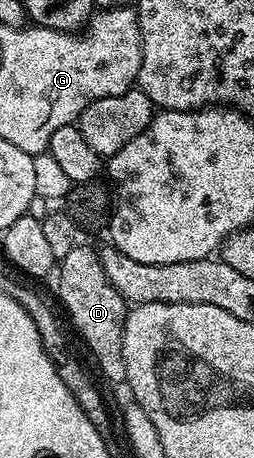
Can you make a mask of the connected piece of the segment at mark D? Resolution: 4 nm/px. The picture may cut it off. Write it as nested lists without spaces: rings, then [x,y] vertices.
[[[75,246],[72,250],[68,250],[68,254],[64,254],[62,260],[57,261],[58,296],[62,299],[62,304],[66,307],[66,312],[70,315],[70,320],[74,323],[75,330],[82,335],[82,340],[90,347],[91,354],[99,360],[99,370],[112,383],[121,385],[126,379],[126,367],[122,361],[122,331],[126,321],[128,302],[116,290],[116,286],[112,286],[112,282],[108,282],[108,278],[102,269],[102,263],[98,260],[98,252],[95,249],[82,247]]]

